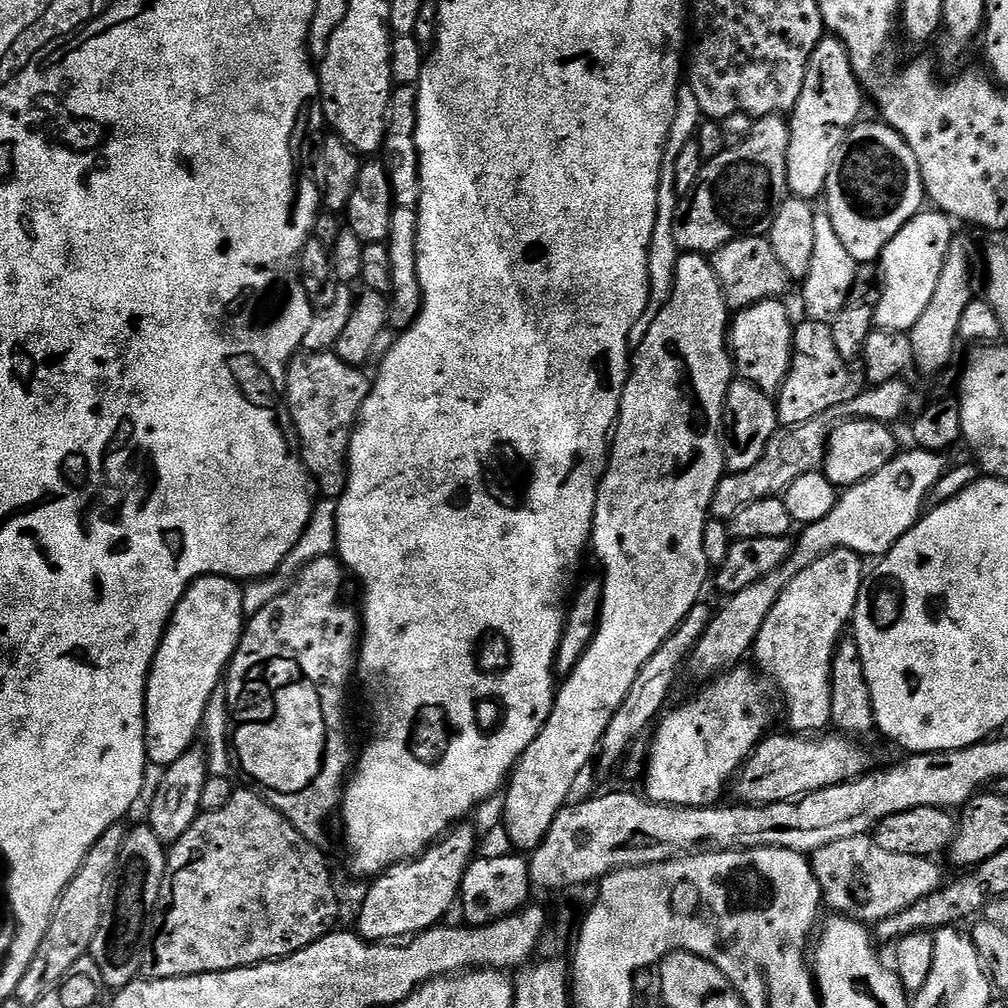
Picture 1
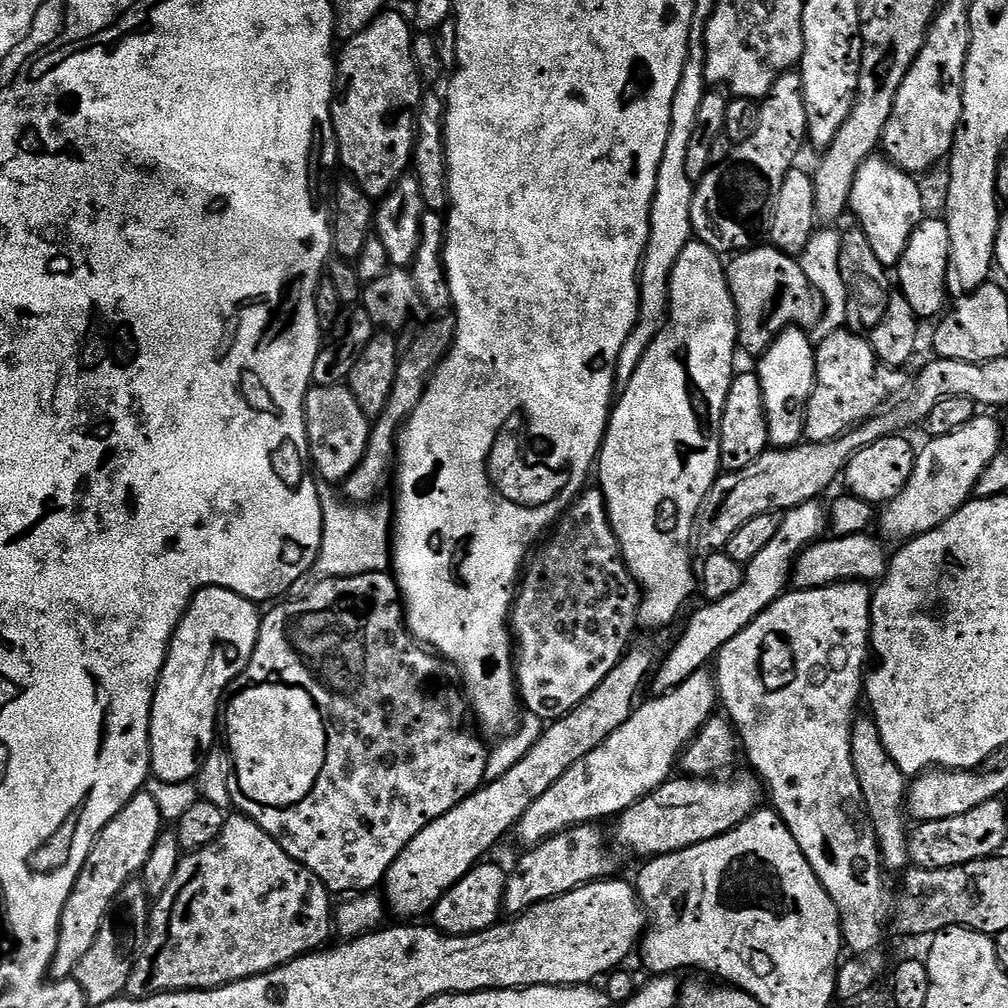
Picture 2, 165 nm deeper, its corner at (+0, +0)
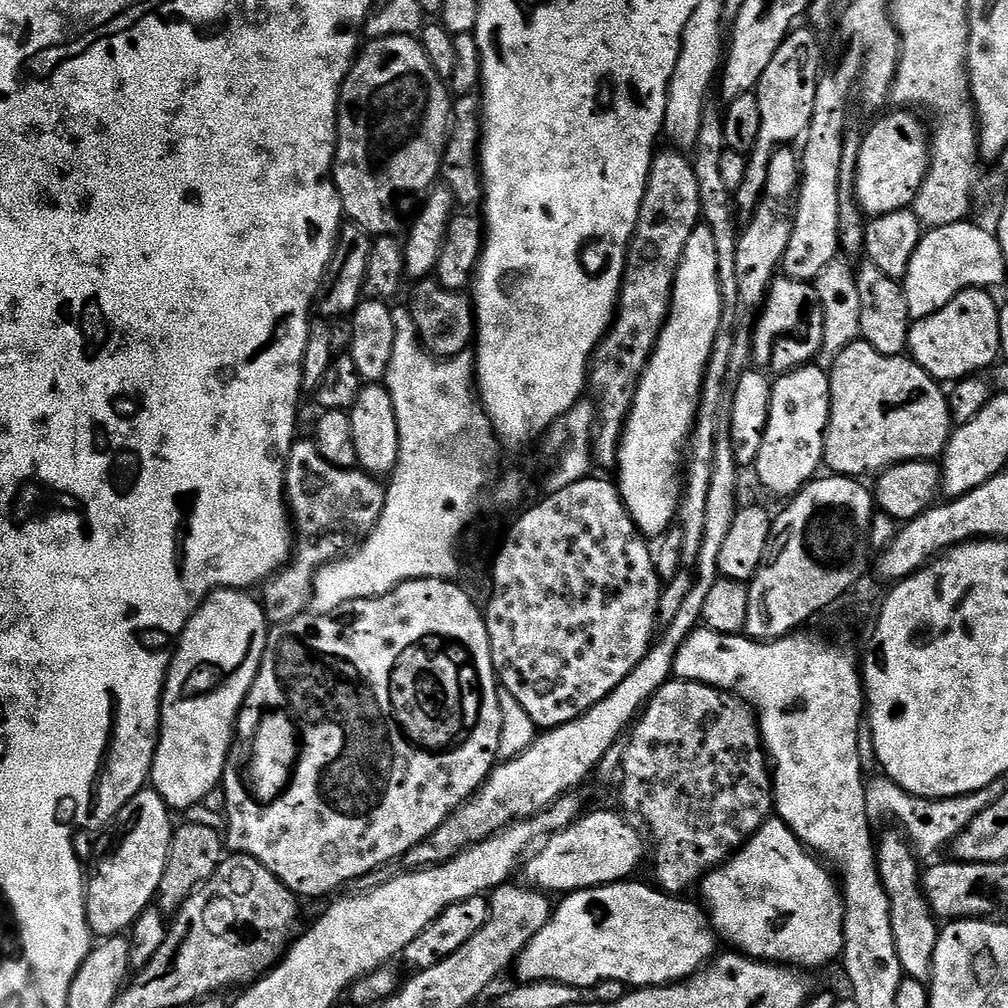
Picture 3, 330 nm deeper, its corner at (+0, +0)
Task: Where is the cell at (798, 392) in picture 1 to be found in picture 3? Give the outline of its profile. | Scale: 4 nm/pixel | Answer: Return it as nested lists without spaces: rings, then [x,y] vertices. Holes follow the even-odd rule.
[[[856,338],[851,342],[845,343],[844,349],[836,355],[835,360],[831,361],[828,381],[830,382],[830,418],[824,431],[823,467],[829,473],[837,476],[864,478],[867,472],[879,474],[886,468],[893,468],[896,464],[905,464],[908,460],[935,461],[937,458],[943,457],[944,447],[947,446],[948,440],[952,437],[954,431],[952,415],[948,409],[948,397],[945,389],[941,387],[938,381],[926,370],[922,370],[922,366],[918,366],[915,360],[907,355],[887,356],[886,354],[878,354],[878,350],[874,350],[874,346],[870,346],[863,338]]]

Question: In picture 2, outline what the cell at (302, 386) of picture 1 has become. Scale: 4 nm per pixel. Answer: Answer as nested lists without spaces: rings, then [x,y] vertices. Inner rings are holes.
[[[339,384],[309,387],[308,396],[304,400],[304,421],[308,431],[310,464],[319,479],[337,482],[347,480],[362,462],[372,433],[372,424],[357,406],[352,389]]]

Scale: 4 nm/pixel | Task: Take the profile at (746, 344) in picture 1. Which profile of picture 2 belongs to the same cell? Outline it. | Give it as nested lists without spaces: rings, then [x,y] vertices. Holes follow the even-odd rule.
[[[799,326],[786,328],[763,352],[758,363],[760,363],[758,375],[764,395],[768,443],[772,448],[792,448],[804,440],[804,419],[810,394],[816,385],[816,350],[813,337]]]

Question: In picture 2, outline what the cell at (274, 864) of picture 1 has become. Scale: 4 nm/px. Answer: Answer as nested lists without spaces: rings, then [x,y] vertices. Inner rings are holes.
[[[232,814],[225,819],[222,826],[222,834],[214,838],[206,846],[202,846],[196,852],[181,855],[178,870],[174,870],[174,878],[170,878],[170,886],[158,897],[150,908],[150,919],[148,922],[148,939],[144,941],[143,949],[136,957],[136,964],[130,974],[130,982],[126,989],[127,995],[134,1000],[145,1000],[151,996],[157,996],[163,992],[201,992],[207,988],[220,988],[223,984],[233,984],[239,980],[245,980],[251,976],[257,976],[263,972],[269,972],[275,968],[281,968],[291,960],[299,956],[307,956],[308,953],[323,949],[329,943],[328,935],[334,932],[334,900],[333,893],[328,887],[316,877],[306,866],[302,866],[258,822],[254,822],[249,816]]]

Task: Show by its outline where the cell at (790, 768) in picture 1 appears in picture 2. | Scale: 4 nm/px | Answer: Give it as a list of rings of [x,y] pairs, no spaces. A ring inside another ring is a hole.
[[[745,770],[731,776],[701,778],[680,774],[669,778],[662,786],[620,813],[615,821],[617,846],[636,856],[651,858],[665,856],[731,832],[759,809],[760,796],[764,794],[763,783],[755,773]]]

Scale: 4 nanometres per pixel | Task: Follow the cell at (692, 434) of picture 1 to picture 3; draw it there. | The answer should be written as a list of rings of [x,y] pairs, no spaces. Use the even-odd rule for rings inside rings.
[[[701,222],[694,234],[690,234],[686,250],[682,250],[682,262],[678,262],[678,274],[674,278],[672,310],[640,376],[632,413],[628,415],[620,439],[617,460],[620,497],[646,538],[663,537],[677,519],[682,478],[676,474],[676,463],[680,454],[685,453],[696,427],[697,408],[720,317],[722,297],[718,290],[718,253],[714,234],[706,223]]]

